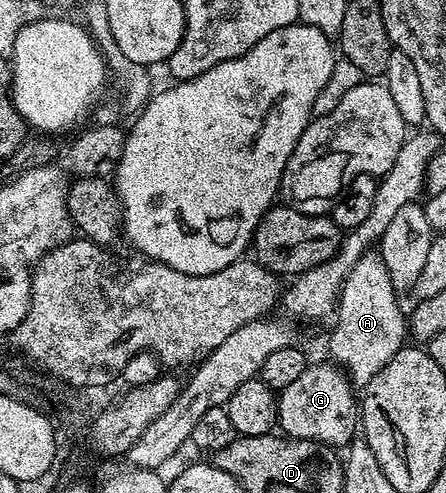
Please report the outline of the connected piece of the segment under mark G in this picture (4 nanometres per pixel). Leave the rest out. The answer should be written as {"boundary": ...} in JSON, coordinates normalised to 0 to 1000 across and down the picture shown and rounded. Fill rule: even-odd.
{"boundary":[[[700,734],[657,781],[623,795],[621,866],[646,890],[700,890],[760,911],[798,880],[800,809],[787,803],[791,779],[776,759],[749,734],[731,734]]]}

